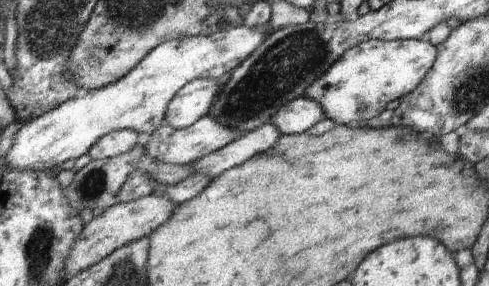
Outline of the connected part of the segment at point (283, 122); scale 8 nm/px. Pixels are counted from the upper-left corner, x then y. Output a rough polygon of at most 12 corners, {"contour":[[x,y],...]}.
{"contour":[[296,97],[270,118],[282,135],[324,118],[316,101]]}

